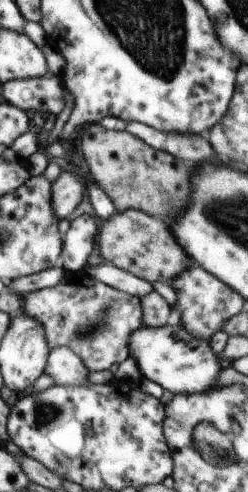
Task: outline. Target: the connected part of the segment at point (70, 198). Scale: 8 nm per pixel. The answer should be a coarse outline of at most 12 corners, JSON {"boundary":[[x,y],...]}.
{"boundary":[[73,167],[53,183],[57,220],[81,204],[85,184]]}

